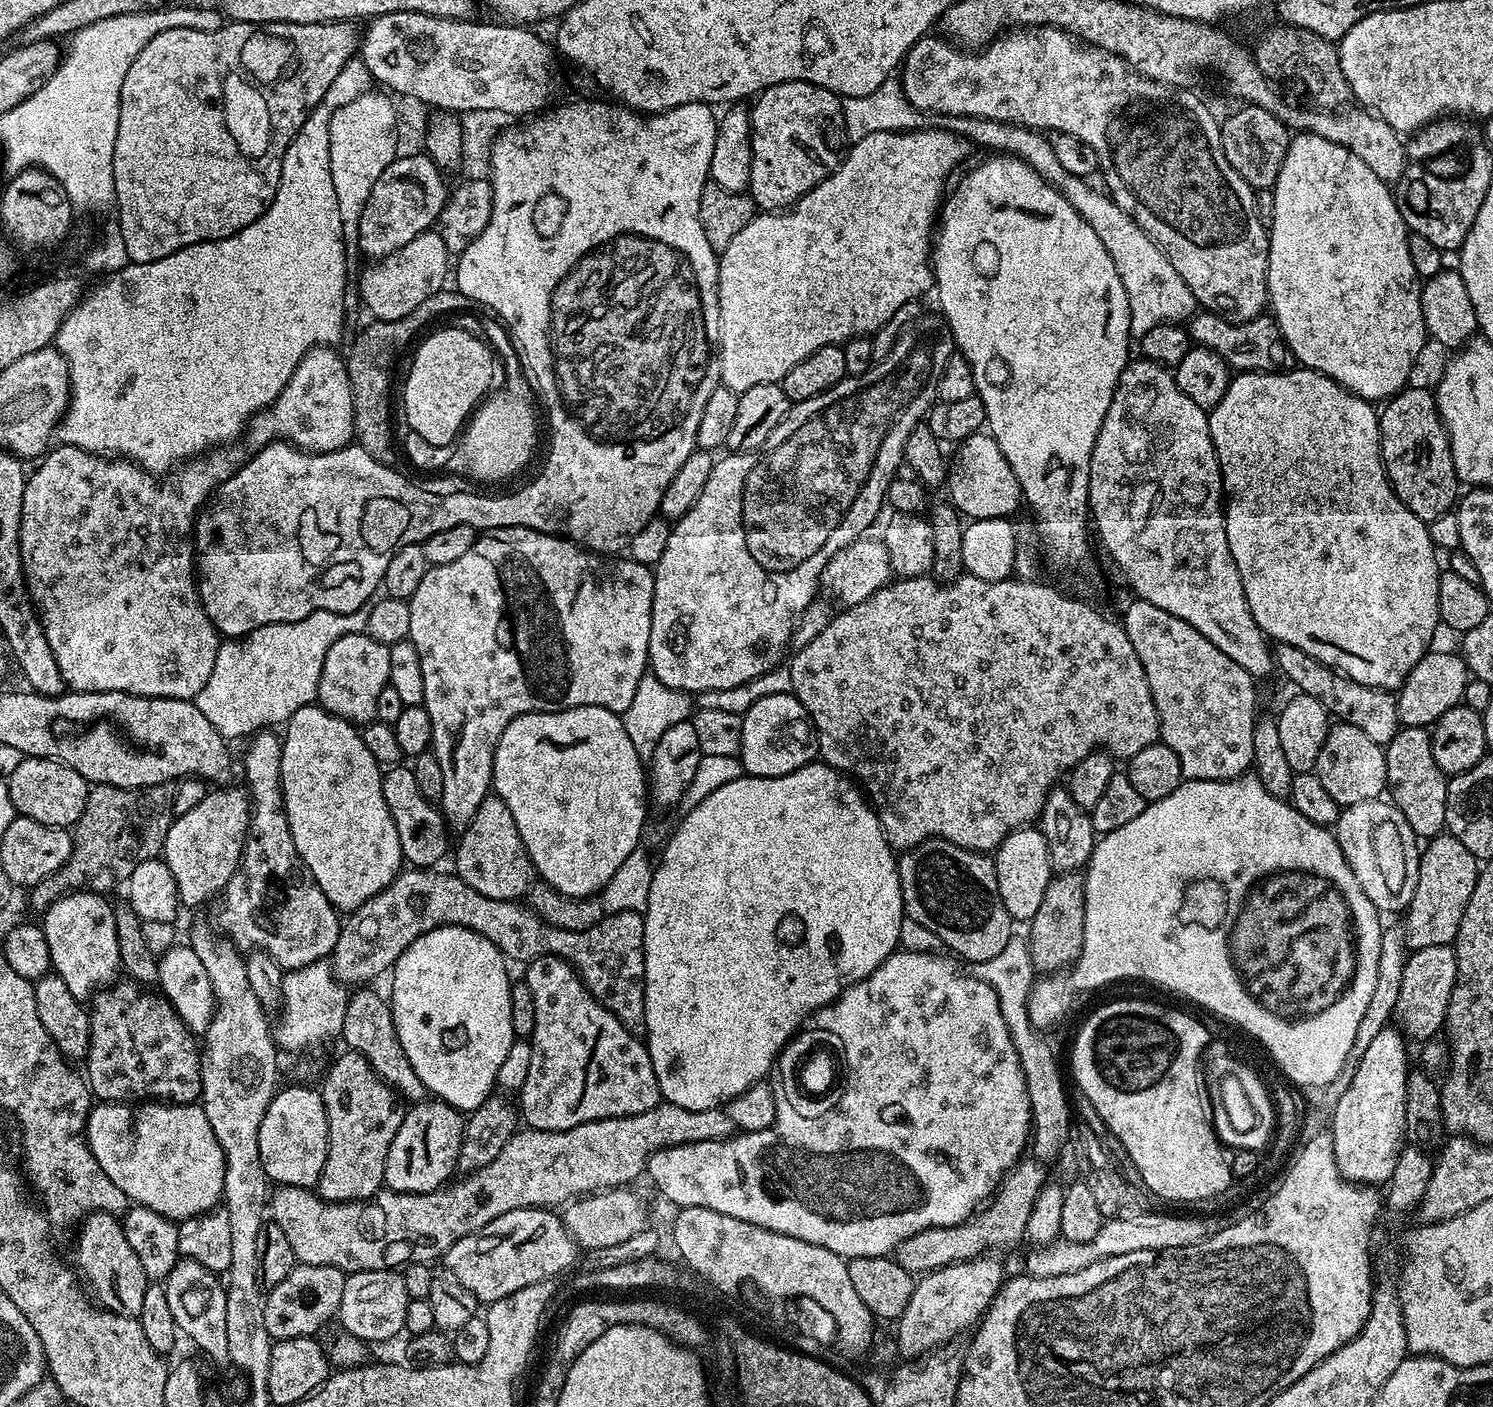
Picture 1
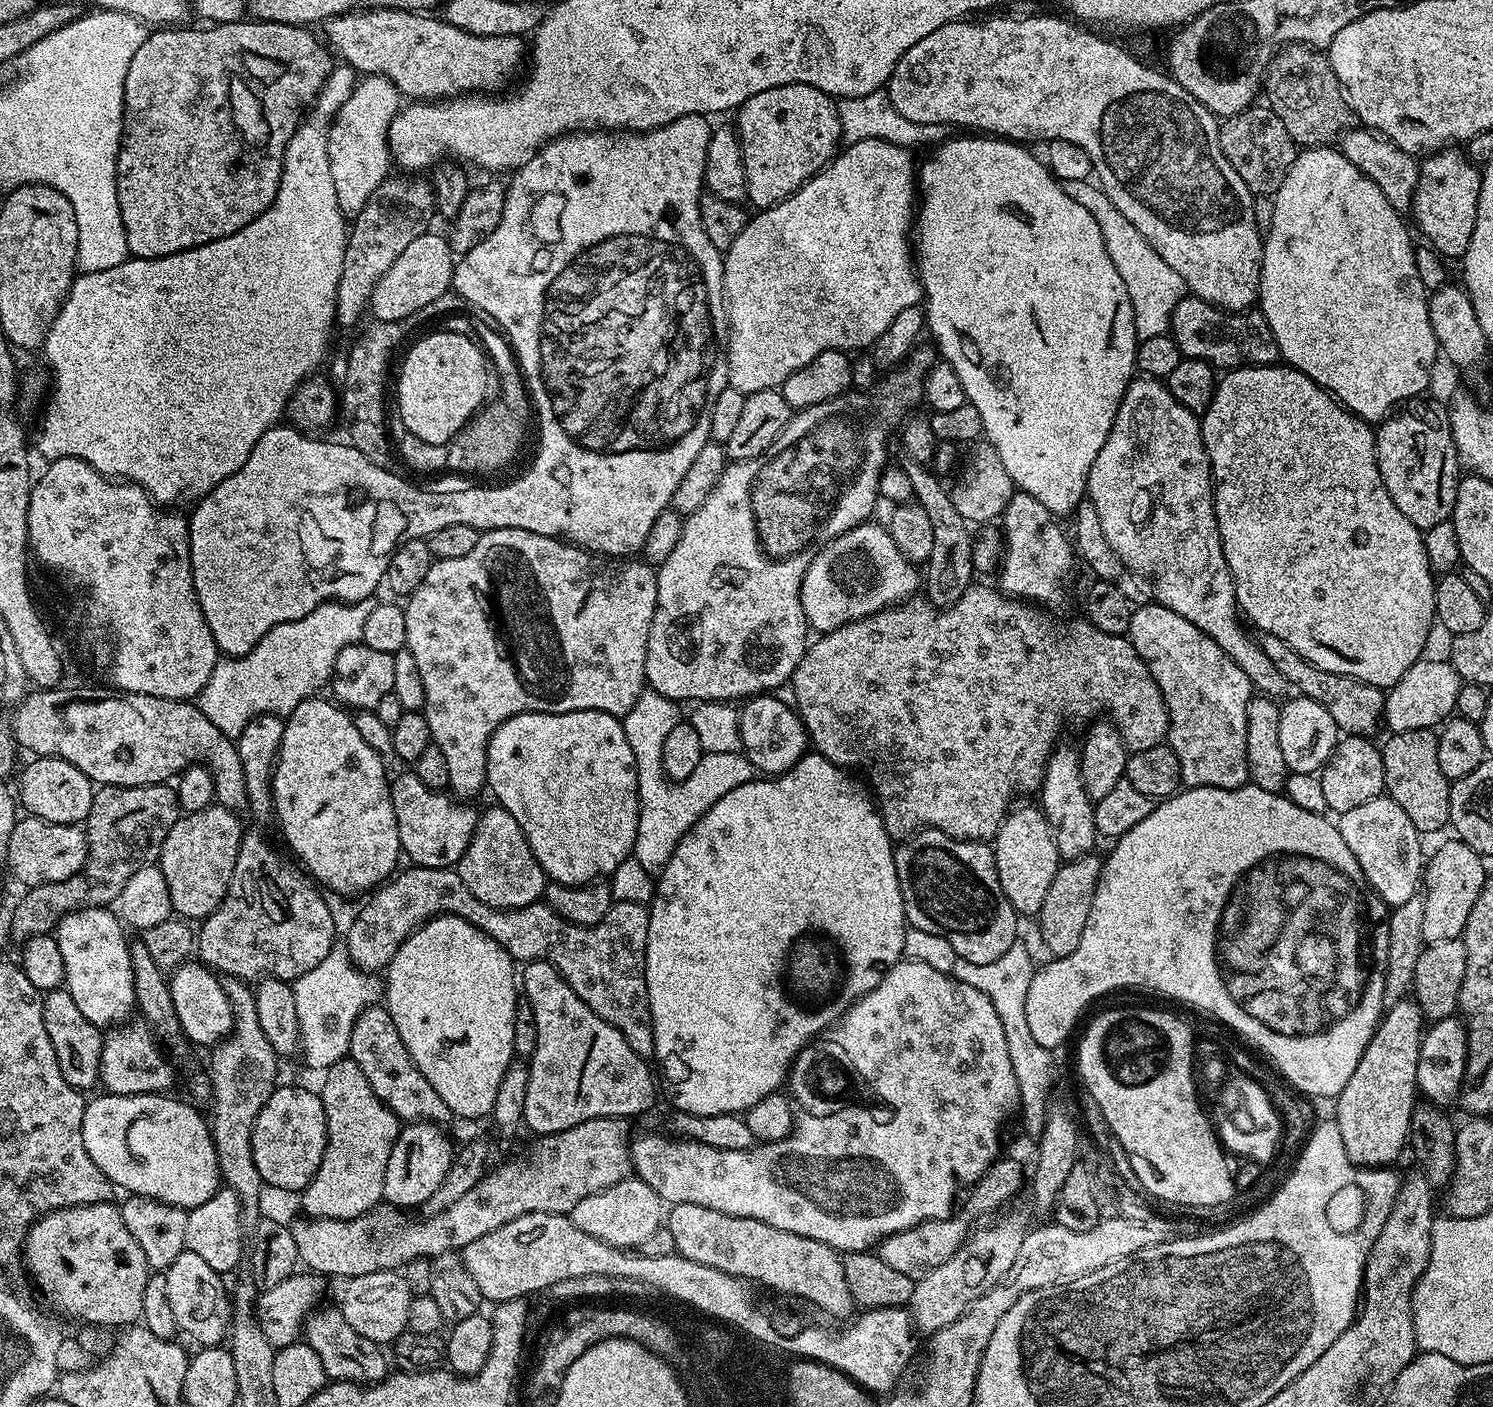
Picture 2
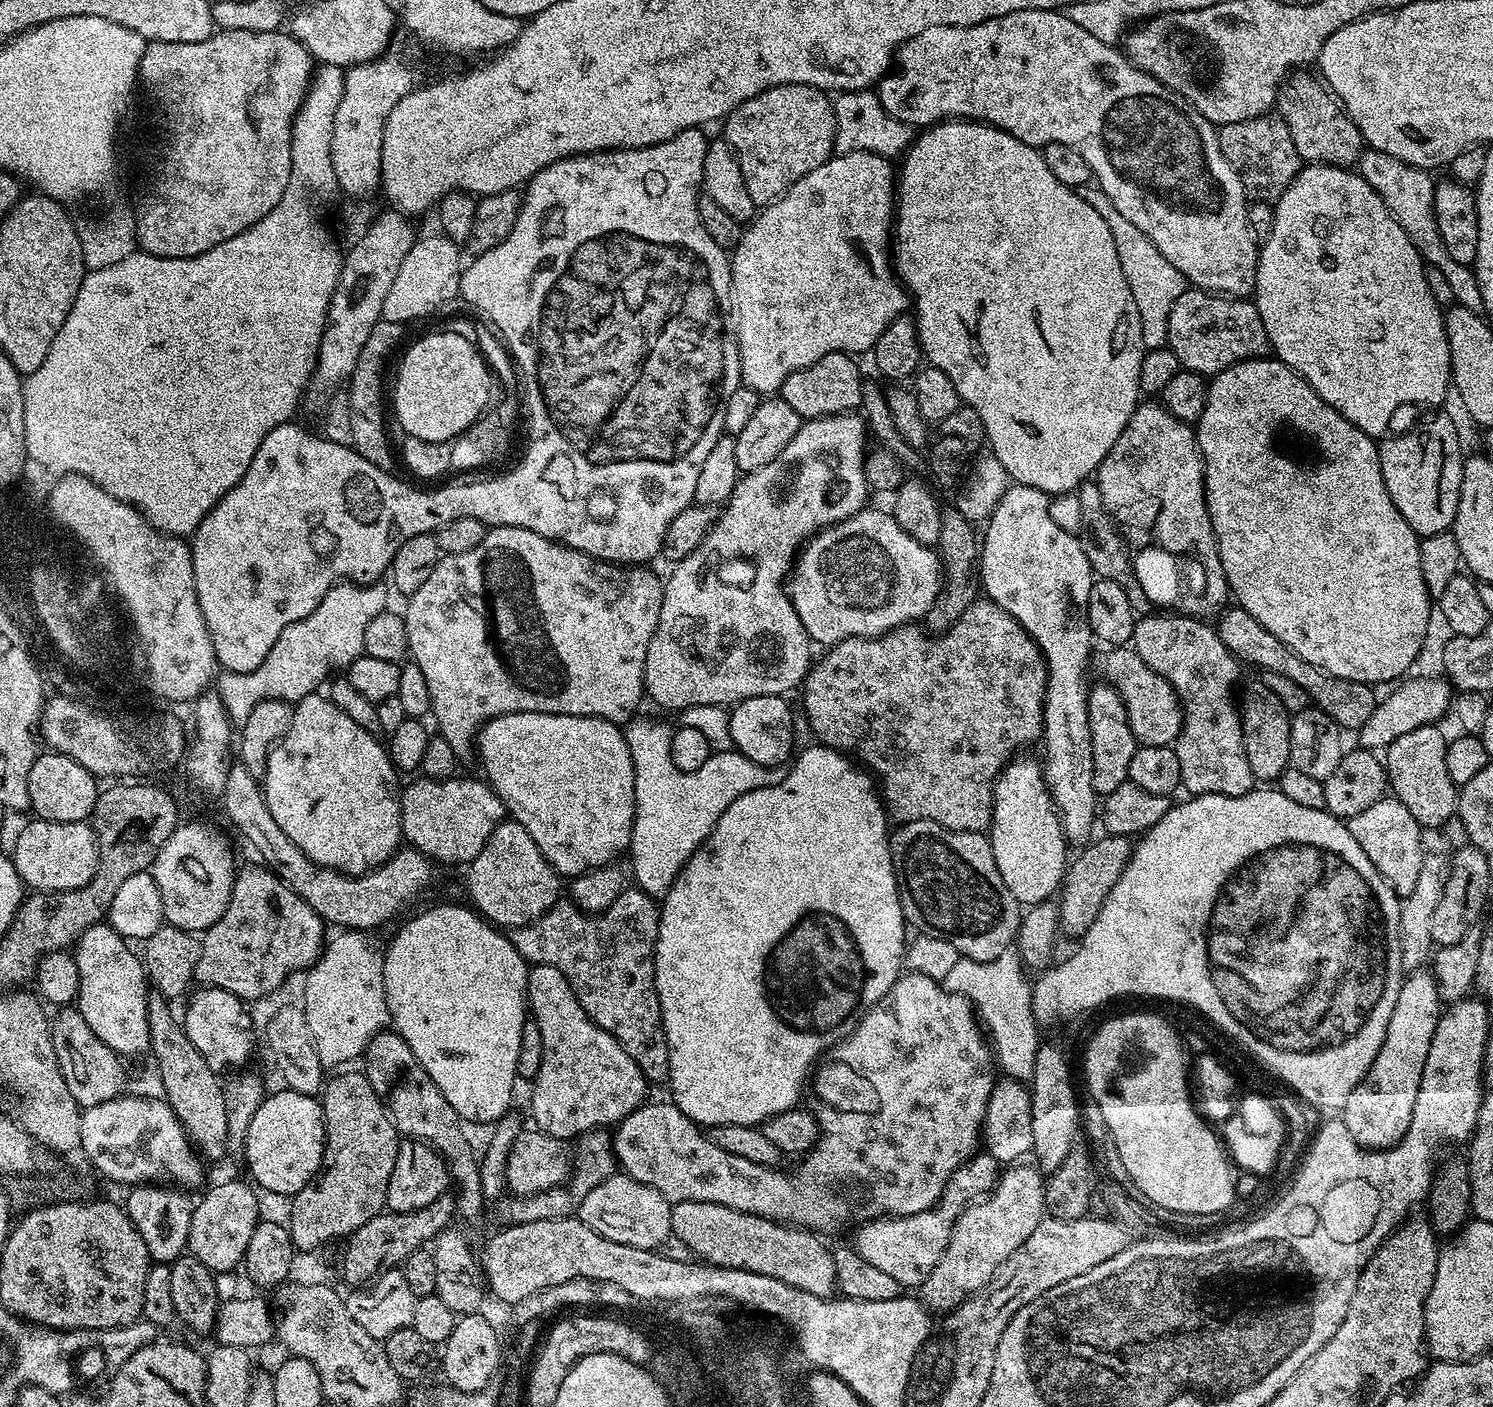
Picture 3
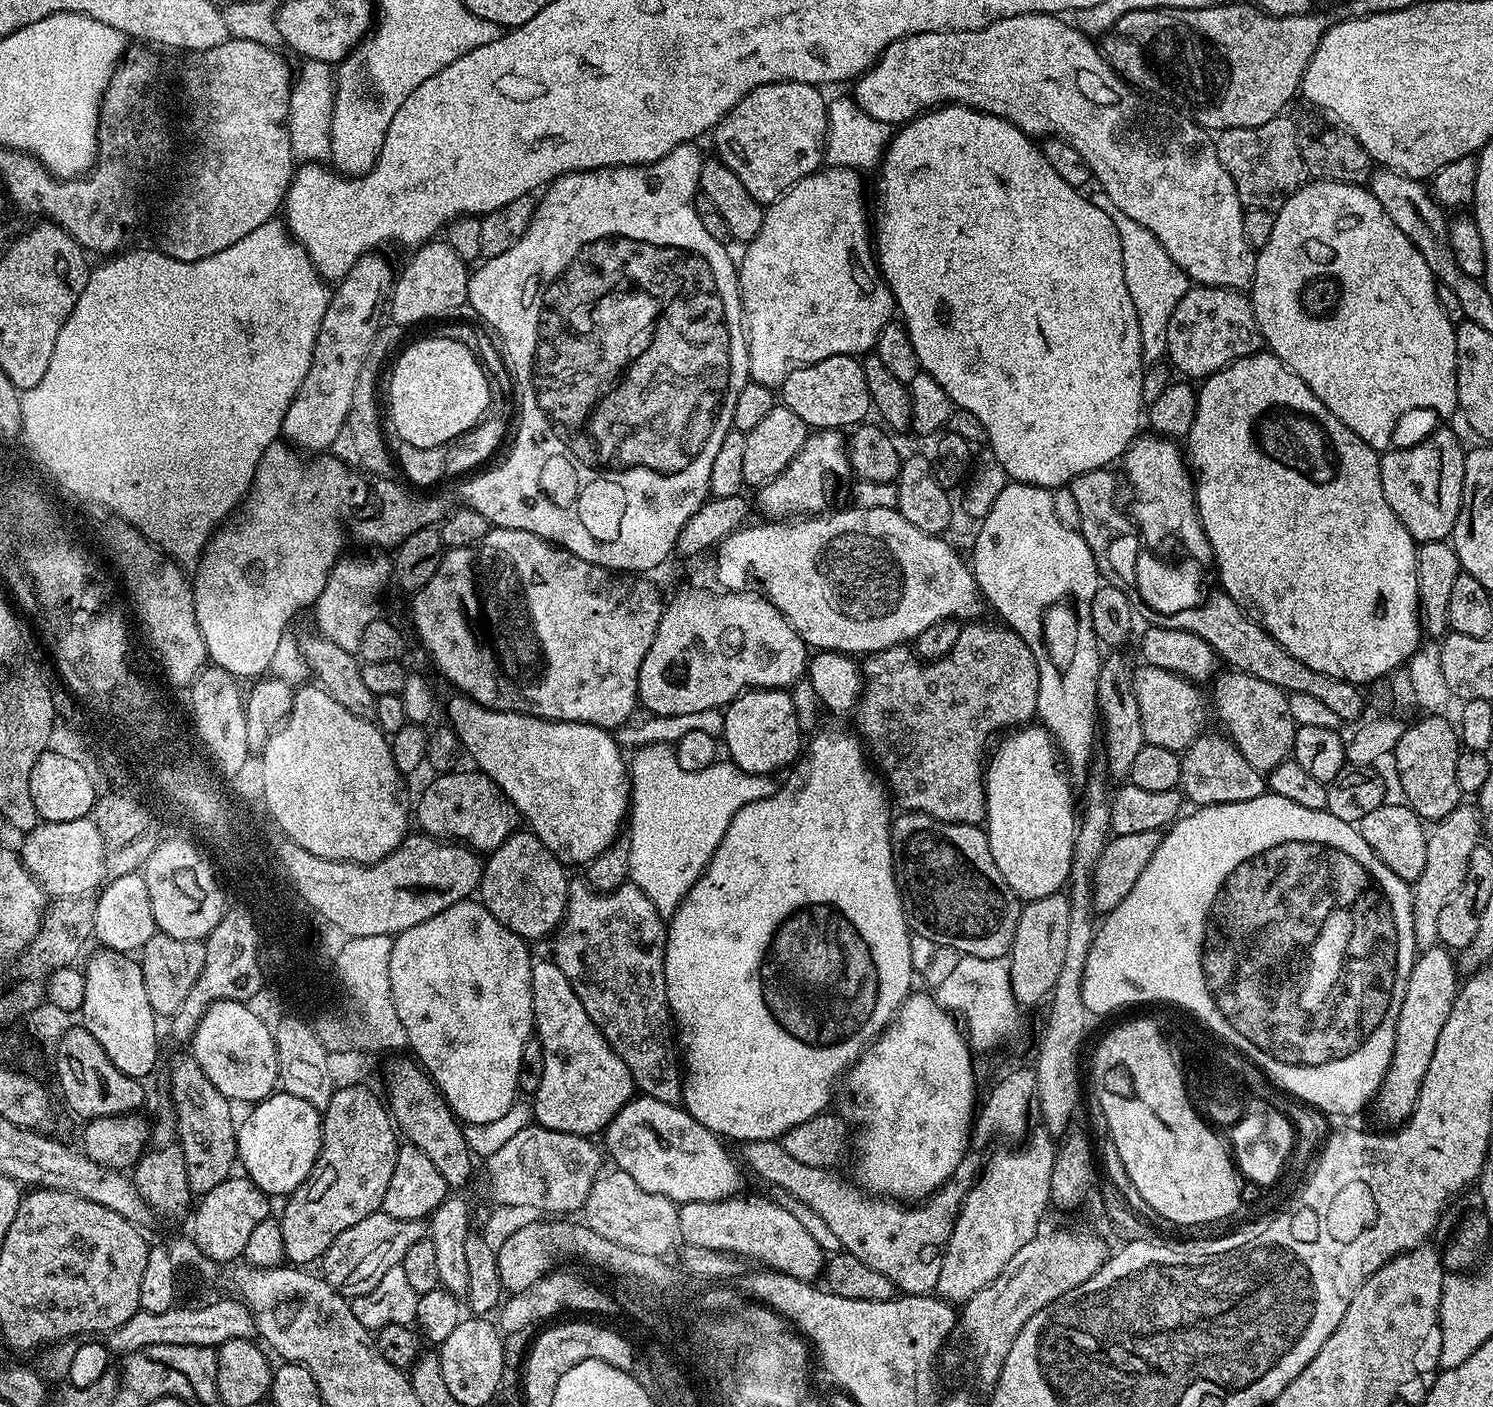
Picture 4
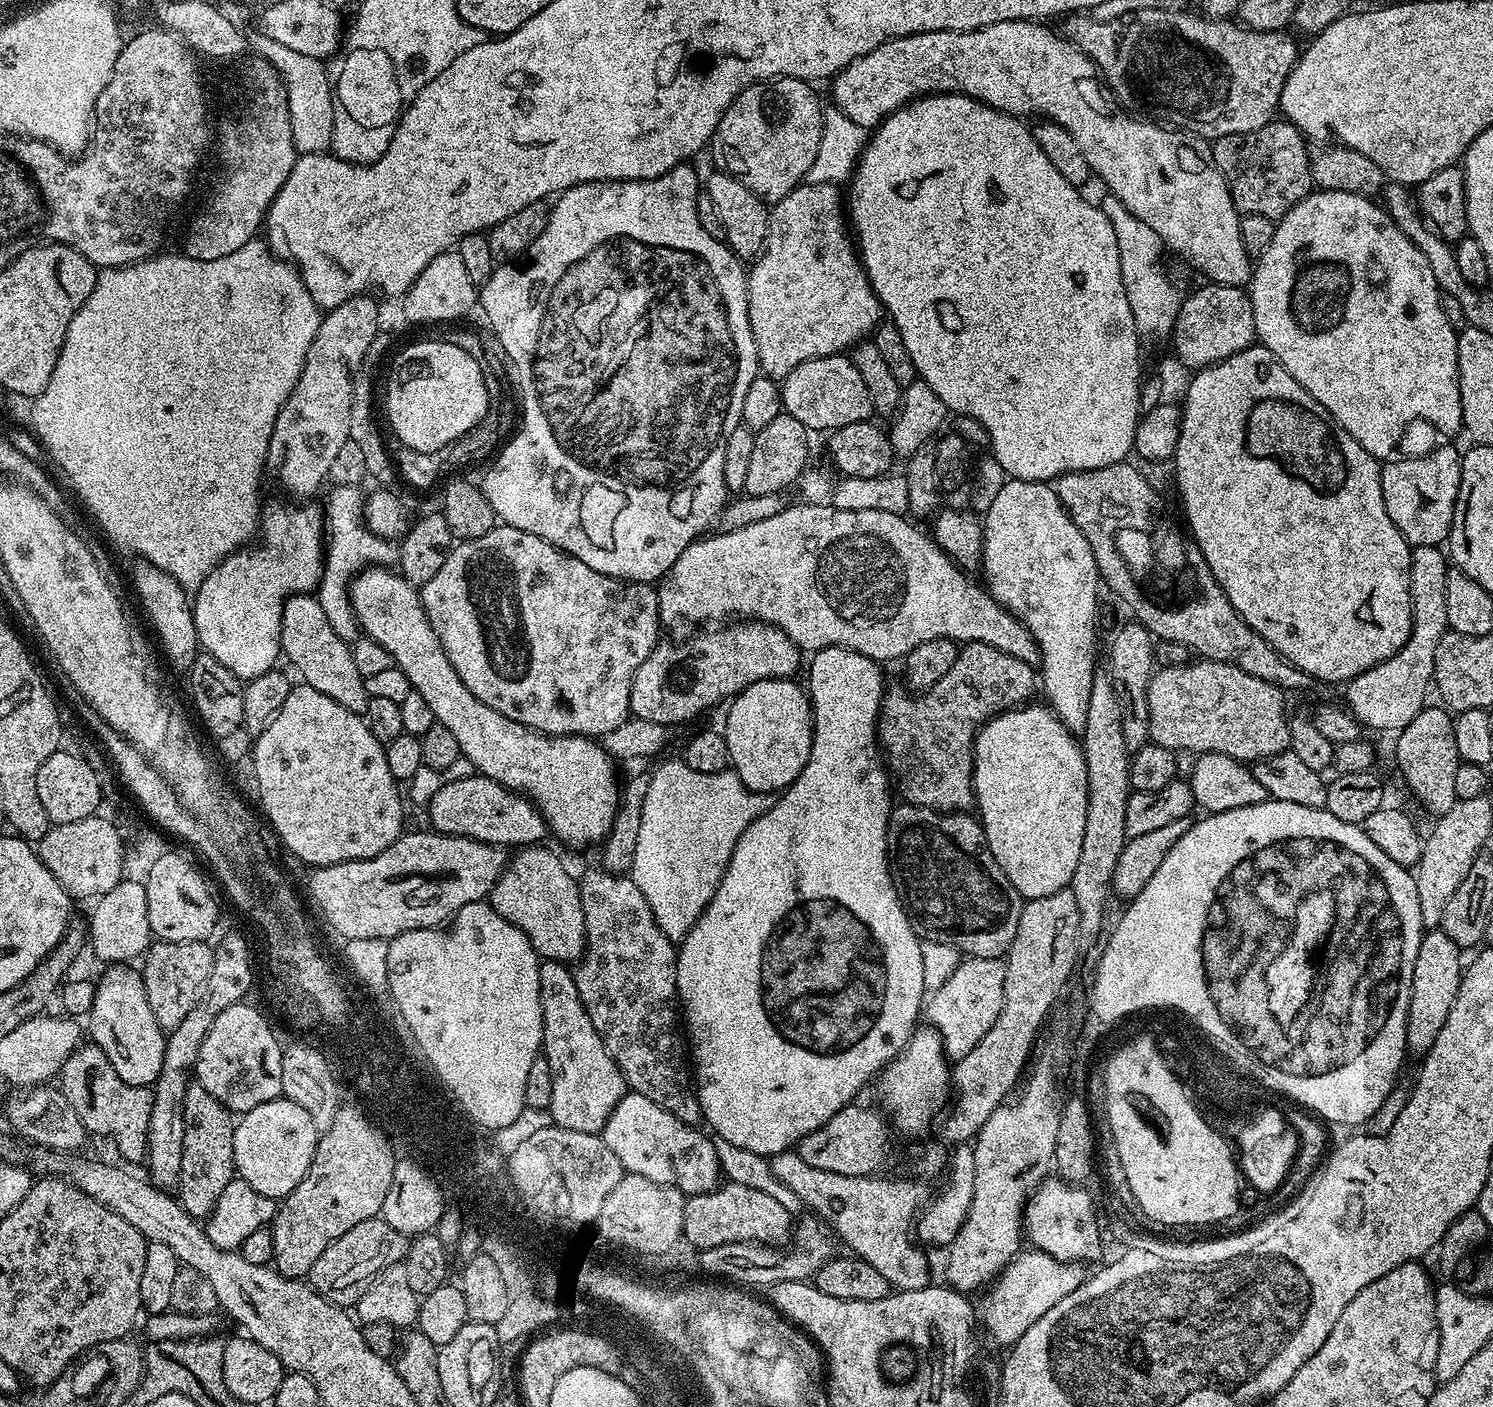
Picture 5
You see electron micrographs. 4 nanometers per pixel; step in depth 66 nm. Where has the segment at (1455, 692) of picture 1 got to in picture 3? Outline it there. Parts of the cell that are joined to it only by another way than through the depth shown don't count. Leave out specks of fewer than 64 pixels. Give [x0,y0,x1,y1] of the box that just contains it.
[1359,676,1454,750]

